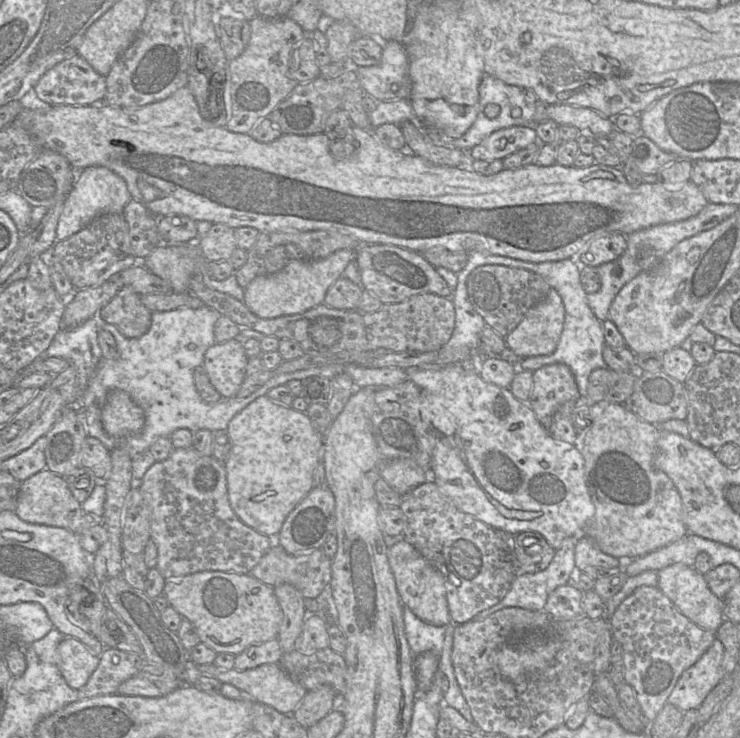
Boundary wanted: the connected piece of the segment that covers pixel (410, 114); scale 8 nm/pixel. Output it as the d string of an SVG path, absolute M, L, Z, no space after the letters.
M409 98L377 101L376 108L369 112L369 120L372 128L386 123L401 125L406 121L415 124L422 122L415 115Z

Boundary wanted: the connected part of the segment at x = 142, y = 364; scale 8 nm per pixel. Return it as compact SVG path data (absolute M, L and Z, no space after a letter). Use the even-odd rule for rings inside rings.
M207 305L196 309L177 308L170 311L154 311L150 328L138 338L127 338L115 326L101 321L101 327L114 337L119 356L115 359L105 359L102 356L96 367L96 375L89 379L82 396L74 401L79 402L86 409L87 436L97 438L109 451L123 448L131 458L138 457L149 451L150 446L158 438L170 437L175 430L180 428L186 428L191 432L199 429L226 430L230 420L248 404L266 395L272 388L285 385L290 380L301 381L313 376L331 379L344 372L345 365L324 365L282 373L269 379L246 397L222 399L215 403L205 402L195 388L193 371L197 366L203 365L206 350L216 344L214 324L220 316L218 311ZM112 389L121 389L128 393L143 410L145 424L140 432L113 437L104 430L101 420L102 408L106 402L107 393Z

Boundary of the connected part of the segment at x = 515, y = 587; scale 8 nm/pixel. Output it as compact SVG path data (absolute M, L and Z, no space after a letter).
M567 537L563 539L546 569L533 573L517 573L505 597L496 605L477 614L472 620L483 620L493 613L507 607L519 607L528 610L542 611L549 594L557 587L568 584L572 576L577 572L574 560L575 545L576 537Z

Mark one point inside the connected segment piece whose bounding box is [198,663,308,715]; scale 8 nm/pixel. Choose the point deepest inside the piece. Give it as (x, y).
(269, 684)

